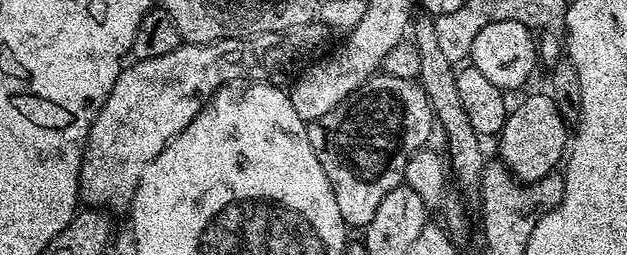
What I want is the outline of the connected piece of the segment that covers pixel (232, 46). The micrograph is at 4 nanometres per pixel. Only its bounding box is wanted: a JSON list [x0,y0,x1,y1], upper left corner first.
[80,23,328,211]

